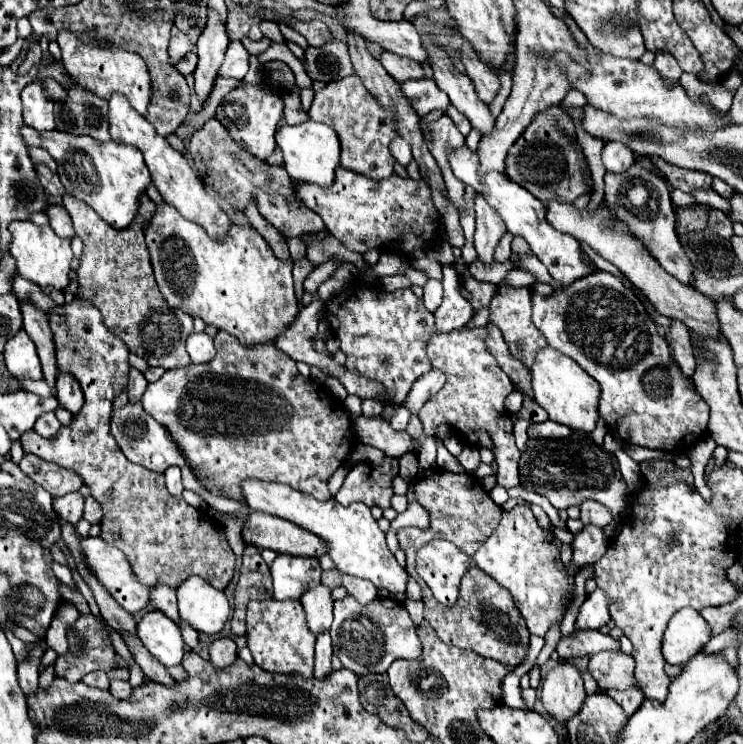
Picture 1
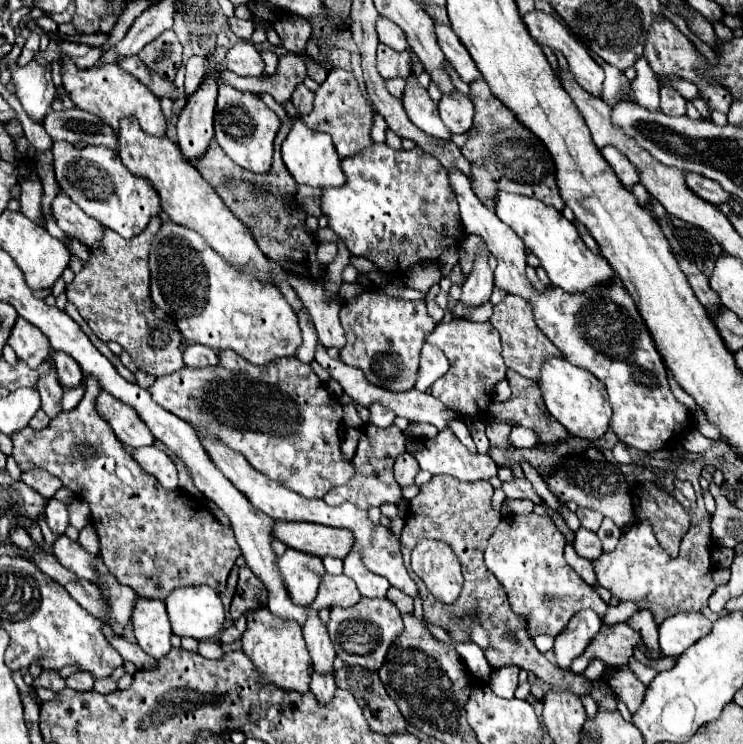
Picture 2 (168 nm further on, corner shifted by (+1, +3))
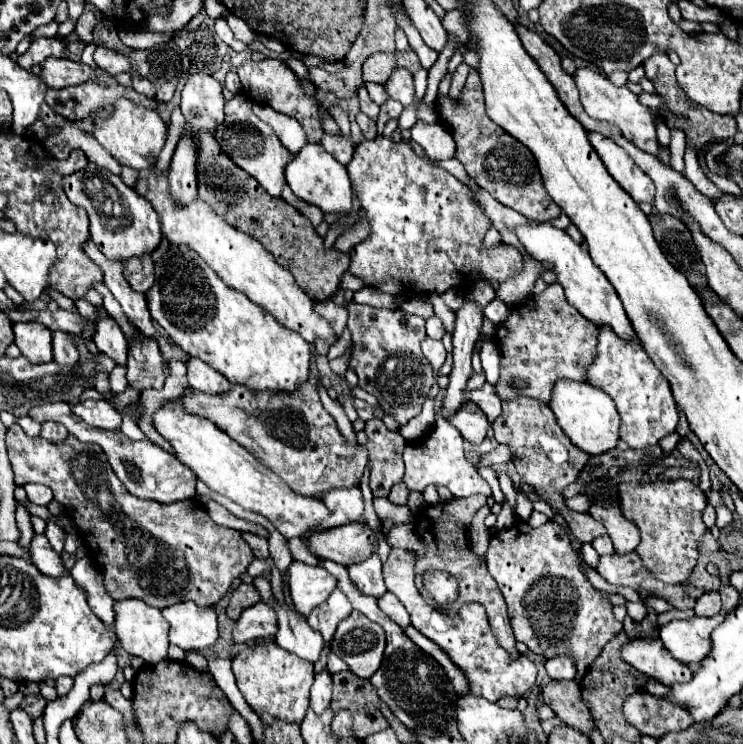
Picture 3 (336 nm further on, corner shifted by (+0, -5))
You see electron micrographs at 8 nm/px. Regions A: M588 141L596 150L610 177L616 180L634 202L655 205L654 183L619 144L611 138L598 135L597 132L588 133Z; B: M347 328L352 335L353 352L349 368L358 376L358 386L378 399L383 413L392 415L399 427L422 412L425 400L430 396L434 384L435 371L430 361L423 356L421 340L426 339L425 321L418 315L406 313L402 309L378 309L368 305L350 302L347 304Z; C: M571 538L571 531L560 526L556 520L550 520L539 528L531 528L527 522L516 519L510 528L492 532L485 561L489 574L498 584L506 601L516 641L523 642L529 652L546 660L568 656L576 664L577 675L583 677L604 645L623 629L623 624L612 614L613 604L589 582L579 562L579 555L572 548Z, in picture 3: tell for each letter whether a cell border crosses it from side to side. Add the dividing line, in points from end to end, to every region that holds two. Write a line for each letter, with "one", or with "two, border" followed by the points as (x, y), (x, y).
A: one
B: one
C: one

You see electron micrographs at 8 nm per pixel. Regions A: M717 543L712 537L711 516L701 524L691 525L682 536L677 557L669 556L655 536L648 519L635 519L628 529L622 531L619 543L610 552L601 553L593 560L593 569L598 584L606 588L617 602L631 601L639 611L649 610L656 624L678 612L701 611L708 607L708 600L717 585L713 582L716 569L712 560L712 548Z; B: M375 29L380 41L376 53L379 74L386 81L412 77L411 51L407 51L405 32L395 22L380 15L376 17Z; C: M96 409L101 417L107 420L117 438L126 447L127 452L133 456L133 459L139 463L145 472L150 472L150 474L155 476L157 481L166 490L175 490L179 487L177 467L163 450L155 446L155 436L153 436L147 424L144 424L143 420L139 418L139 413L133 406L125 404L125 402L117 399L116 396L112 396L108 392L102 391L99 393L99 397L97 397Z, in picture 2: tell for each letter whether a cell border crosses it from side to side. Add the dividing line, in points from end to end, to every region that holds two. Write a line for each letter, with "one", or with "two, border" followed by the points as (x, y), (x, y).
A: one
B: two, border (380, 43), (382, 42), (397, 51), (406, 51)
C: two, border (154, 446), (140, 447), (126, 447)

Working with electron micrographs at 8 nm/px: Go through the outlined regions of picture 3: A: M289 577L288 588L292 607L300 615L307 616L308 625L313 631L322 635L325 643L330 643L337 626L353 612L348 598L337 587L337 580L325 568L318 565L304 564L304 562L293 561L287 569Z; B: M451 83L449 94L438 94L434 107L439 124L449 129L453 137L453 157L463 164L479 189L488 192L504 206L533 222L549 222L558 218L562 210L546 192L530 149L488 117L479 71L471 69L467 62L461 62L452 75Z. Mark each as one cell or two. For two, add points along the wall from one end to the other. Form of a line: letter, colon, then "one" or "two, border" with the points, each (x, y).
A: two, border (337, 587), (322, 602), (307, 616)
B: two, border (470, 68), (456, 99), (454, 100), (448, 95)

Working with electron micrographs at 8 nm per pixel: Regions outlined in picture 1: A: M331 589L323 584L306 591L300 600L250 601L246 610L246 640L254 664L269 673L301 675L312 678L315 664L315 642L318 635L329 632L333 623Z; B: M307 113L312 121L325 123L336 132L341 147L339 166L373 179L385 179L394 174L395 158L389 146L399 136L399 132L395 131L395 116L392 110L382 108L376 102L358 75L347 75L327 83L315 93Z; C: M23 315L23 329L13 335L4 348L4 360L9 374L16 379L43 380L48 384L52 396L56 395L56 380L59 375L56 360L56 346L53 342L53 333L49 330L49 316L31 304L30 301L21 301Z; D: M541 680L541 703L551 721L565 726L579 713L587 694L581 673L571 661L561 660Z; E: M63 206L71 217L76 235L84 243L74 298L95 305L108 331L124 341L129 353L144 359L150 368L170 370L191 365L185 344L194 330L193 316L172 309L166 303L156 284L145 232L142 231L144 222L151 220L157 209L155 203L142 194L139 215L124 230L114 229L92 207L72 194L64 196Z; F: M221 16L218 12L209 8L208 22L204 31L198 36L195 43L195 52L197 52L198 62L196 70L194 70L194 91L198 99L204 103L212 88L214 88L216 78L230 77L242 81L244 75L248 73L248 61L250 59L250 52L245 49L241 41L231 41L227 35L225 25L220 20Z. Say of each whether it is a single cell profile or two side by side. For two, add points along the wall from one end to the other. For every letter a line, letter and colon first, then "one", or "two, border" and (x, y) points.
A: two, border (300, 600), (306, 626), (316, 636)
B: one
C: two, border (23, 327), (36, 349), (43, 379)
D: one
E: one
F: two, border (230, 42), (220, 63), (219, 75)

